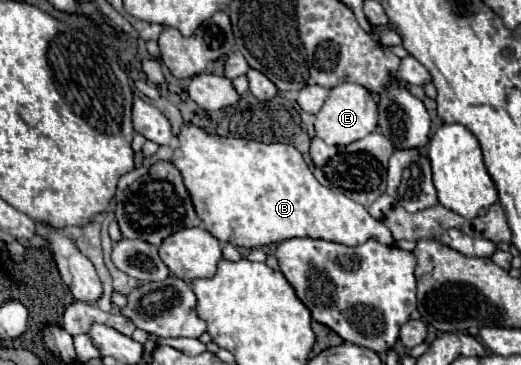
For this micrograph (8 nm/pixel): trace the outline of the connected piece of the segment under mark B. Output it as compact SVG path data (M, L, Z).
M192 124L182 128L178 144L182 158L174 164L182 172L204 228L220 242L262 248L290 238L320 238L358 246L374 238L380 244L394 244L390 230L372 218L362 204L318 184L294 146L220 138Z

